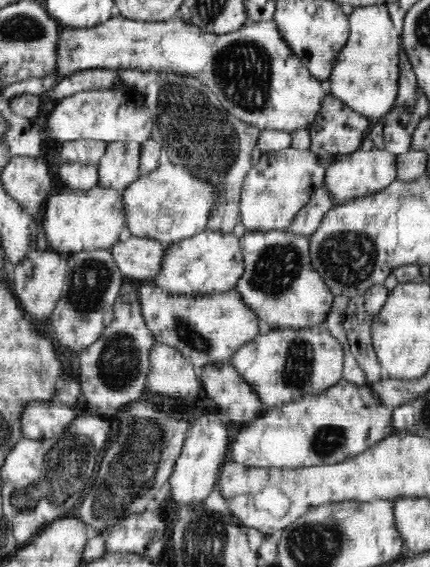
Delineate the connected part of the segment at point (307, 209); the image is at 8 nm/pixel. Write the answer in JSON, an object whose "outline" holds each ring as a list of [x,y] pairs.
{"outline":[[[323,184],[320,189],[312,193],[306,205],[296,214],[287,231],[310,237],[318,229],[326,211],[330,211],[335,205]]]}

